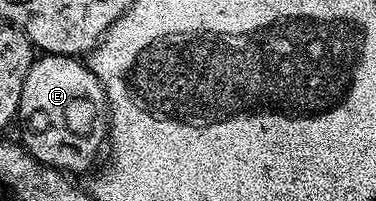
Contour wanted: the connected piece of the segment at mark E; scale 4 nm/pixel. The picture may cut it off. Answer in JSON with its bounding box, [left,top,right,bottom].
[18,54,109,173]

